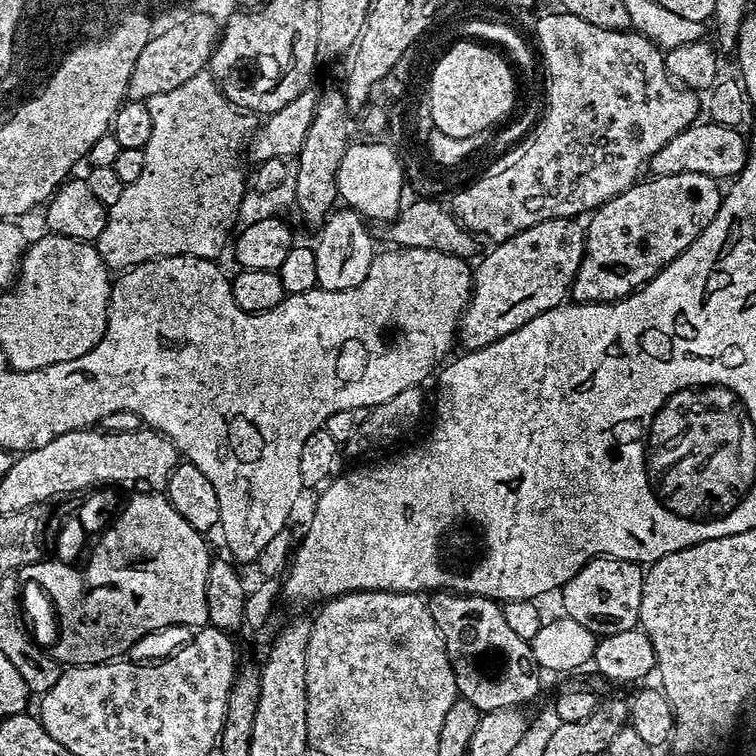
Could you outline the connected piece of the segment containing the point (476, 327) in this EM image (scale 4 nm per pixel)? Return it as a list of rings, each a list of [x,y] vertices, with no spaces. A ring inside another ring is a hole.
[[[576,218],[538,222],[509,240],[493,243],[492,249],[479,257],[480,265],[475,265],[472,274],[472,299],[460,317],[461,349],[490,346],[569,299],[578,266],[586,255],[586,228],[580,223]]]

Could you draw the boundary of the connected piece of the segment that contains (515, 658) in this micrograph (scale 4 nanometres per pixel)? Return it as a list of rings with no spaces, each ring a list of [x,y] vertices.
[[[433,592],[427,597],[428,609],[444,639],[444,645],[454,670],[456,691],[469,700],[481,713],[499,708],[519,708],[528,703],[540,692],[540,676],[536,659],[532,656],[532,645],[518,638],[506,622],[503,607],[497,601],[485,596],[461,596],[455,592]]]

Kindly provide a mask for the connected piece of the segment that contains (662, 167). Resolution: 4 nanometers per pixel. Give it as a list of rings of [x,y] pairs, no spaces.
[[[711,122],[691,124],[682,134],[674,134],[658,154],[648,160],[647,171],[652,176],[669,176],[670,174],[706,174],[713,176],[717,182],[735,178],[744,169],[748,160],[748,145],[745,137],[730,126],[722,126]]]

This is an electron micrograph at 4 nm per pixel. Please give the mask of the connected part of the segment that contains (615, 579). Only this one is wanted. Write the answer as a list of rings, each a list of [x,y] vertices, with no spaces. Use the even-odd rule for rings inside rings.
[[[595,556],[582,566],[582,570],[578,570],[578,574],[574,574],[574,578],[570,578],[570,582],[559,589],[558,597],[564,603],[563,615],[586,626],[586,630],[593,632],[597,638],[637,627],[640,623],[644,574],[645,569],[632,560]]]

